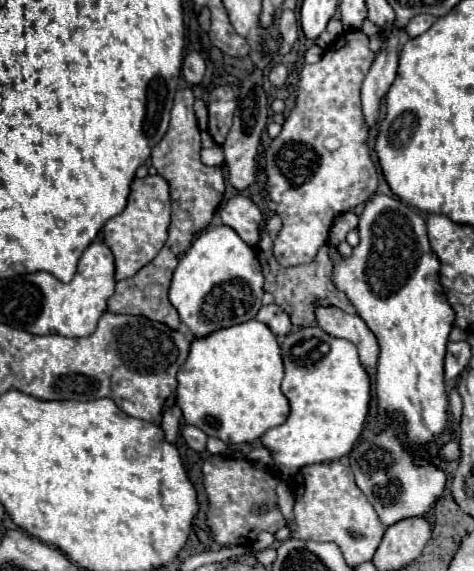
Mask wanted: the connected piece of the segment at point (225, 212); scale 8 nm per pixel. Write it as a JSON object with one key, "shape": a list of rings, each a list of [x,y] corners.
{"shape":[[[242,195],[232,197],[218,211],[218,215],[226,227],[232,227],[234,231],[238,231],[238,235],[246,245],[250,247],[258,245],[258,235],[260,235],[258,225],[262,221],[262,215],[260,215],[260,209],[248,197],[242,197]]]}

